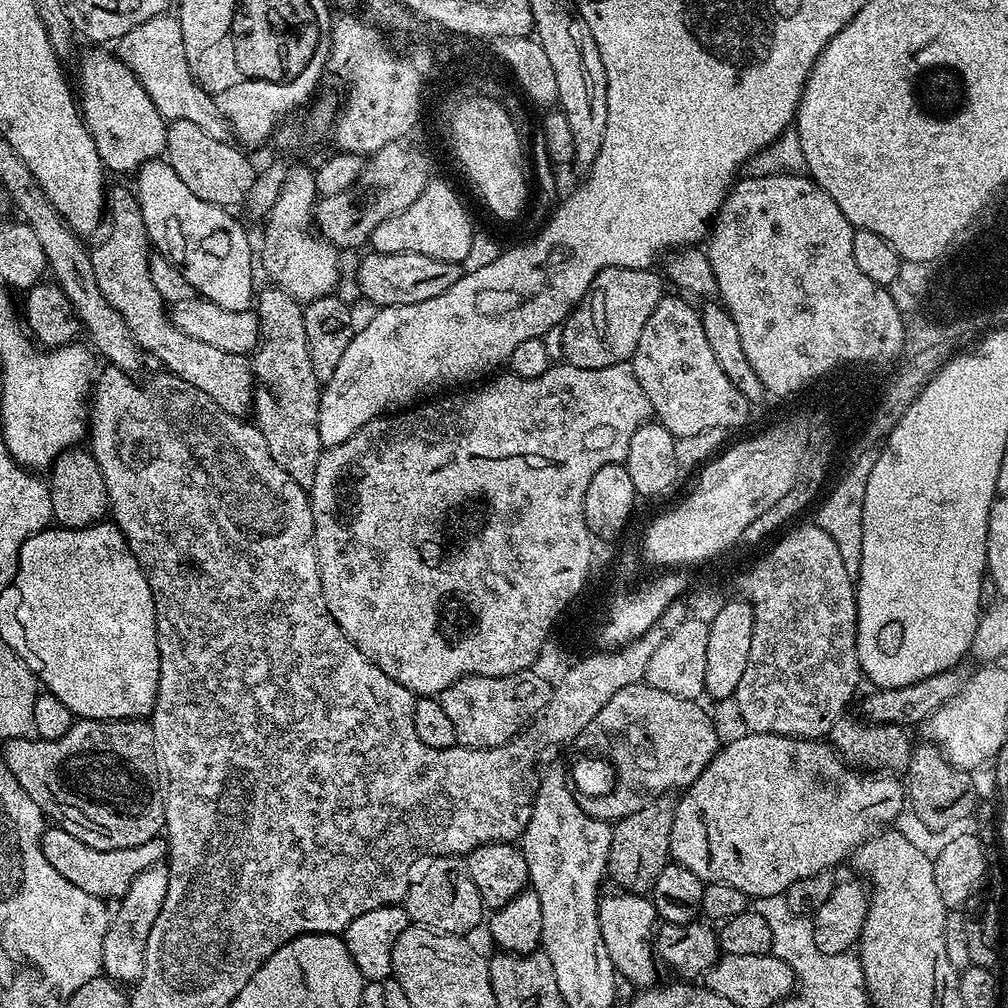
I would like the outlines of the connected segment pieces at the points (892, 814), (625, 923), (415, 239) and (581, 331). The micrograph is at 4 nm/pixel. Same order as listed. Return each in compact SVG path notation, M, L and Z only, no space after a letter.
M748 732L737 740L732 740L723 745L716 757L702 770L702 774L693 784L683 789L682 795L676 800L676 813L674 826L670 826L670 856L675 863L686 866L698 874L698 878L710 884L725 884L738 886L749 898L757 896L778 896L787 893L788 888L798 878L810 878L810 874L818 874L835 869L835 864L840 864L849 859L857 848L861 848L871 836L877 835L881 830L887 829L891 820L900 816L900 811L906 808L906 788L903 783L895 780L895 775L881 774L876 770L857 770L850 766L831 744L823 739L801 740L794 736L779 736L769 732Z
M612 890L616 892L605 891L600 898L598 906L598 926L602 930L602 942L606 942L606 950L610 954L612 964L617 973L624 976L633 984L633 989L650 988L657 983L656 968L658 961L654 955L654 933L658 927L658 917L656 908L647 895L638 892L625 892L623 890Z
M429 179L428 185L398 214L386 218L372 231L371 251L382 254L426 254L430 258L449 260L460 264L470 254L470 244L474 227L460 196L444 180Z
M604 268L559 329L563 359L586 370L631 361L638 337L642 335L642 326L646 326L646 318L654 314L654 306L658 306L665 295L666 284L659 271L652 268Z

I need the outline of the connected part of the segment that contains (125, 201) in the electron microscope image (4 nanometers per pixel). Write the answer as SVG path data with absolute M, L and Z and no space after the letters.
M131 187L116 188L113 192L111 189L106 212L110 219L103 233L104 241L91 249L94 278L98 278L98 290L102 290L102 298L106 298L106 302L110 302L110 306L122 314L126 326L130 326L130 334L135 338L136 345L147 355L149 352L154 359L161 360L163 367L173 376L190 382L190 386L198 386L198 390L214 398L214 402L218 402L226 414L247 417L254 404L254 373L249 357L230 354L226 350L214 350L214 346L207 342L190 338L190 334L182 331L166 315L166 303L158 290L154 290L154 282L150 280L150 239L135 191Z

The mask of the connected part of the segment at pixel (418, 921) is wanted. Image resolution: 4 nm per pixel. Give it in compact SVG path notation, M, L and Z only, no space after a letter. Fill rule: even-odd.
M437 856L423 865L420 877L409 883L402 907L413 925L443 932L445 936L463 937L471 928L481 927L486 906L478 894L478 886L468 873L467 863L459 856ZM417 879L417 880L416 880ZM481 919L481 920L480 920Z

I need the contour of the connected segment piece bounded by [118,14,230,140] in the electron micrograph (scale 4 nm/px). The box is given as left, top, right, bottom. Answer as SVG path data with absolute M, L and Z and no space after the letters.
M161 14L134 26L118 42L121 62L136 75L138 82L150 94L150 102L158 106L165 121L185 120L195 122L210 134L210 138L228 140L230 129L216 113L212 101L208 99L200 85L190 74L190 62L186 62L186 46L182 46L182 26L172 14Z

